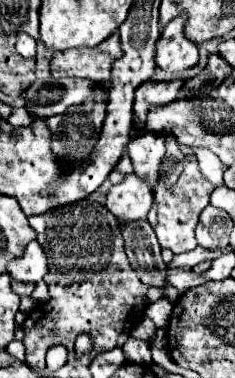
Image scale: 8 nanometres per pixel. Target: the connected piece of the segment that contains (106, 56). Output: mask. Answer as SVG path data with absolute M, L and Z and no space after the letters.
M112 34L96 48L78 48L78 50L64 50L54 52L50 62L50 72L54 78L74 76L74 78L88 78L94 82L108 82L112 64L122 56L120 38Z

